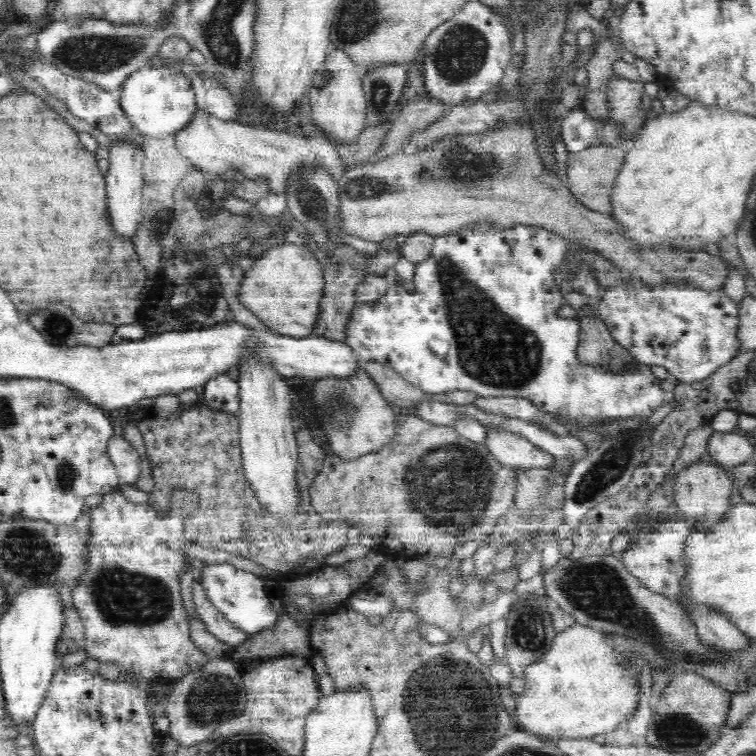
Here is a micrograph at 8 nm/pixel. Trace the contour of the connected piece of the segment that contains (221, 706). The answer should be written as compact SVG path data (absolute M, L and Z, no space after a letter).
M226 656L210 658L202 668L177 680L168 692L165 715L169 718L169 728L166 732L179 746L194 746L211 738L222 721L240 716L246 705L247 694L237 663Z

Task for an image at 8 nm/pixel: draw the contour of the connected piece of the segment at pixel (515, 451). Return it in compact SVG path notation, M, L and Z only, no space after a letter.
M489 427L487 429L486 447L500 465L518 470L533 470L550 468L556 462L554 454L540 447L534 447L528 439L520 435L512 435L512 432L504 431L504 428Z

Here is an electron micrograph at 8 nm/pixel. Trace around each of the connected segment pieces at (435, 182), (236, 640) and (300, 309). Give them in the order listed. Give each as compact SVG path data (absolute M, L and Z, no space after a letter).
M530 124L506 128L504 132L483 131L462 136L444 135L434 141L428 150L422 152L398 152L386 160L368 162L335 177L340 195L339 218L342 218L343 232L362 240L380 242L397 234L416 234L425 232L433 237L445 235L455 230L467 228L468 225L485 226L485 228L503 229L514 225L537 226L552 231L568 240L578 249L590 249L618 266L624 277L640 280L650 286L664 282L696 283L704 291L716 290L728 280L729 264L721 257L710 255L706 251L684 249L672 246L636 246L626 237L622 226L610 214L590 210L584 206L569 188L562 184L562 179L543 165L539 157L539 147L534 144L534 132Z
M193 582L192 600L195 614L206 624L208 632L221 642L235 648L250 636L250 634L240 630L240 628L236 628L232 622L226 620L226 617L210 603L208 597L206 597L206 589L204 589L202 583Z
M286 242L272 247L254 261L240 281L239 300L273 333L294 338L312 335L325 285L323 262L316 260L312 246Z

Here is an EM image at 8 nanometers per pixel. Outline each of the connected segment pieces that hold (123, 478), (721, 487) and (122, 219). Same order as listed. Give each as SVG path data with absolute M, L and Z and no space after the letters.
M113 437L107 445L107 453L115 465L119 484L134 485L141 473L140 455L124 437Z
M708 458L690 463L685 470L677 472L673 479L674 505L673 510L681 516L692 531L708 531L718 523L730 510L730 495L732 481L727 476L727 470L714 464Z
M130 138L118 140L112 146L112 152L109 154L110 170L105 177L108 190L108 214L112 214L112 222L116 222L116 234L122 238L132 241L138 228L143 226L144 209L142 208L142 186L144 186L143 166L144 152L130 146Z

